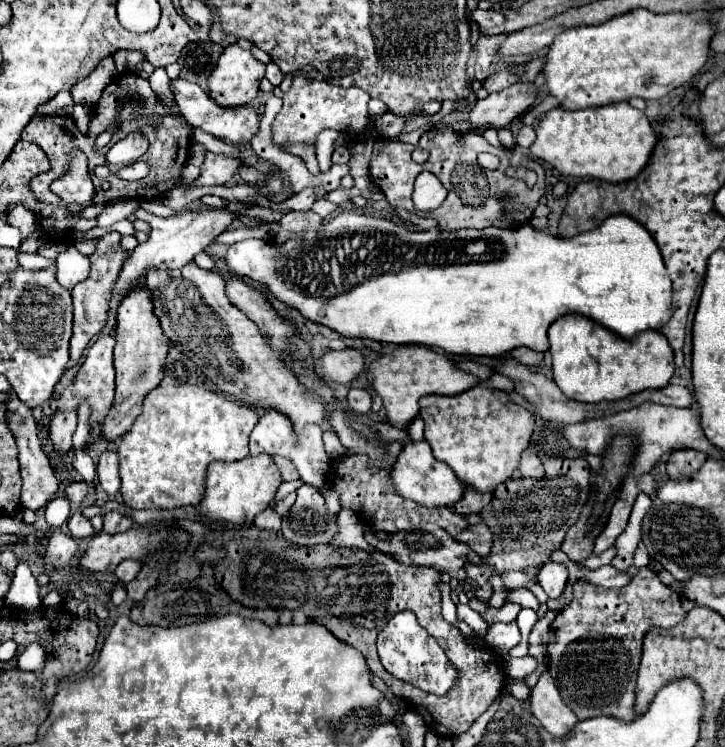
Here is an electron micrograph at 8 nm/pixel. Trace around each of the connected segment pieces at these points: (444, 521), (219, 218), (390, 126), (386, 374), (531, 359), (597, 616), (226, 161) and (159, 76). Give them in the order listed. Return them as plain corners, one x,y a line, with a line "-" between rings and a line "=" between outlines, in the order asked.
439,507
439,525
445,529
445,531
463,531
467,529
467,519
447,507
=
211,207
207,211
199,211
199,213
191,213
191,211
183,211
175,217
155,217
155,215
149,215
147,211
137,211
137,217
139,219
145,219
149,221
151,225
151,233
149,233
149,239
145,243
139,243
131,253
129,253
129,259
123,263
123,269
111,289
111,299
117,297
117,299
123,299
125,295
129,295
137,285
141,285
143,277
155,269
155,271
171,271
171,269
181,269
185,267
199,251
203,251
219,233
223,233
233,217
237,217
239,213
231,213
227,207
=
389,111
383,115
383,117
379,117
377,121
375,121
375,127
377,127
377,133
381,135
381,137
399,137
401,135
401,129
403,129
403,123
407,123
411,117
407,117
407,119
399,119
399,117
395,117
395,115
389,115
=
401,345
393,353
385,353
369,365
367,379
381,395
387,421
399,429
407,429
419,415
417,401
423,395
459,395
479,383
475,375
459,371
443,353
435,353
419,345
=
519,347
519,349
513,349
509,353
513,359
517,359
519,363
523,365
539,365
543,361
543,353
537,353
533,349
527,349
527,347
=
649,567
639,569
631,577
629,585
611,591
599,591
589,583
575,583
573,601
553,619
547,643
547,669
555,679
563,703
579,719
589,719
593,715
619,715
621,719
631,721
635,717
635,679
643,635
651,627
673,627
683,619
683,615
685,611
681,609
679,595
671,587
663,585
657,573
=
207,153
203,165
201,165
201,175
193,181
193,183
183,183
183,189
191,189
191,187
201,187
201,185
211,185
211,181
229,181
237,169
241,167
239,159
231,159
225,155
215,155
215,153
=
157,67
157,69
151,73
151,77
149,77
149,83
151,83
153,91
159,95
159,99
161,99
163,103
167,103
167,105
171,107
171,111
173,111
173,113
179,113
179,109
173,105
173,93
171,93
171,89
169,89
169,83
171,83
171,79
167,77
165,69

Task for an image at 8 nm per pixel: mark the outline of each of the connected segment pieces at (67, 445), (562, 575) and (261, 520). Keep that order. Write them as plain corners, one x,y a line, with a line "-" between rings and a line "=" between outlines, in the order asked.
55,411
51,417
51,441
59,453
67,453
71,449
71,437
77,427
75,411
=
545,563
539,573
537,573
537,581
539,585
543,587
543,591
551,597
551,599
557,599
563,591
565,591
565,585
567,585
567,567
563,563
=
265,509
263,513
259,513
255,517
255,527
263,529
263,531
273,531
273,533
279,533
281,531
281,517
273,511
273,509

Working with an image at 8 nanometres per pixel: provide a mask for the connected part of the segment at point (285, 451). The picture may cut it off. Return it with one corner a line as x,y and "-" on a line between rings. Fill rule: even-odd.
265,411
265,415
259,419
259,423
255,425
255,429
251,431
251,439
249,439
249,451
251,455
261,455
267,453
271,457
281,455
285,459
291,459
295,463
295,467
301,473
301,479
317,489
325,487
325,477
329,471
329,457
323,449
323,441
321,441
321,427
305,427
301,437
295,437
293,427
289,423
289,419
281,413
275,411

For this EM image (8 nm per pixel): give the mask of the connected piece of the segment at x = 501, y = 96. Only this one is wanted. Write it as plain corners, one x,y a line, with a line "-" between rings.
517,83
499,93
489,93
485,99
477,99
475,107
469,111
469,129
499,129
507,127
519,113
527,111
535,101
537,89
529,83

